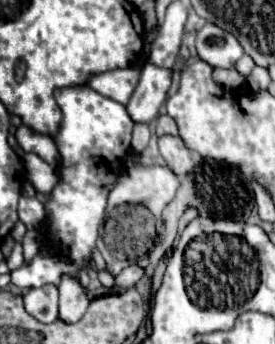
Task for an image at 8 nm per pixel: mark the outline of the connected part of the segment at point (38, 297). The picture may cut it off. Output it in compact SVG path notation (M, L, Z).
M42 285L40 289L30 289L24 295L26 311L42 323L52 323L58 319L58 287Z

